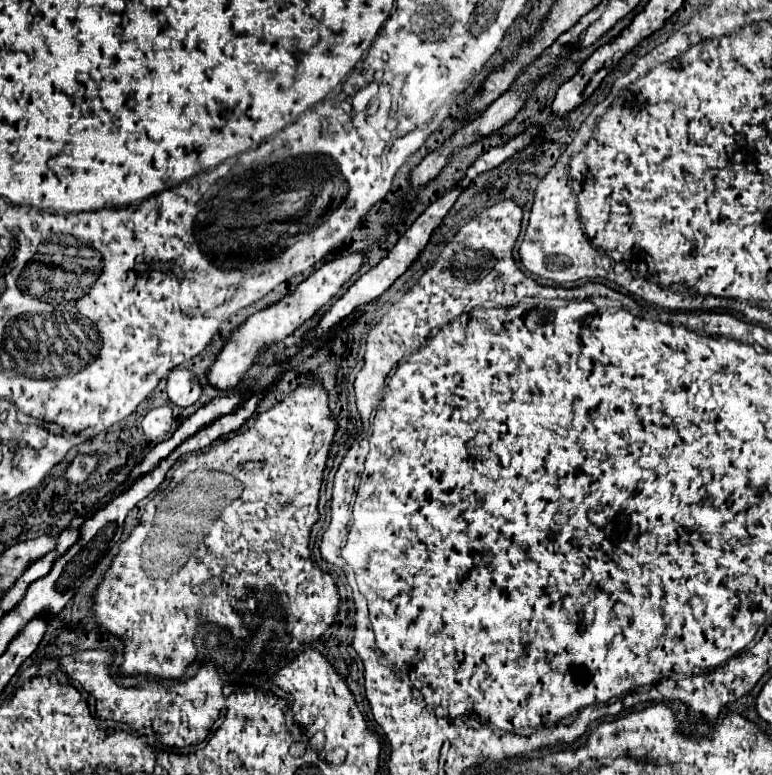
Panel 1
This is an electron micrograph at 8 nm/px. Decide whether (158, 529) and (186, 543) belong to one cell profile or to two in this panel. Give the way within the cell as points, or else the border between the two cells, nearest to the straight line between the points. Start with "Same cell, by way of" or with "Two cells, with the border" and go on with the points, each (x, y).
Same cell, by way of (172, 536)

